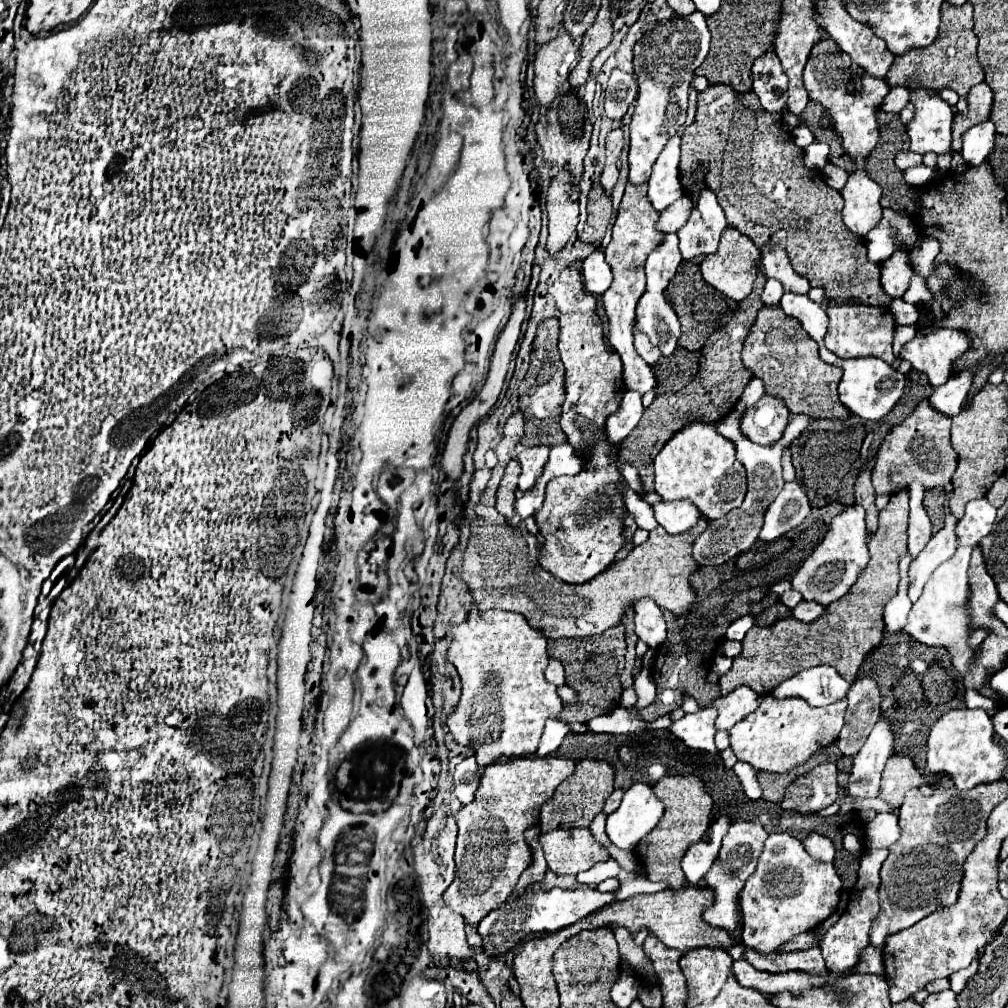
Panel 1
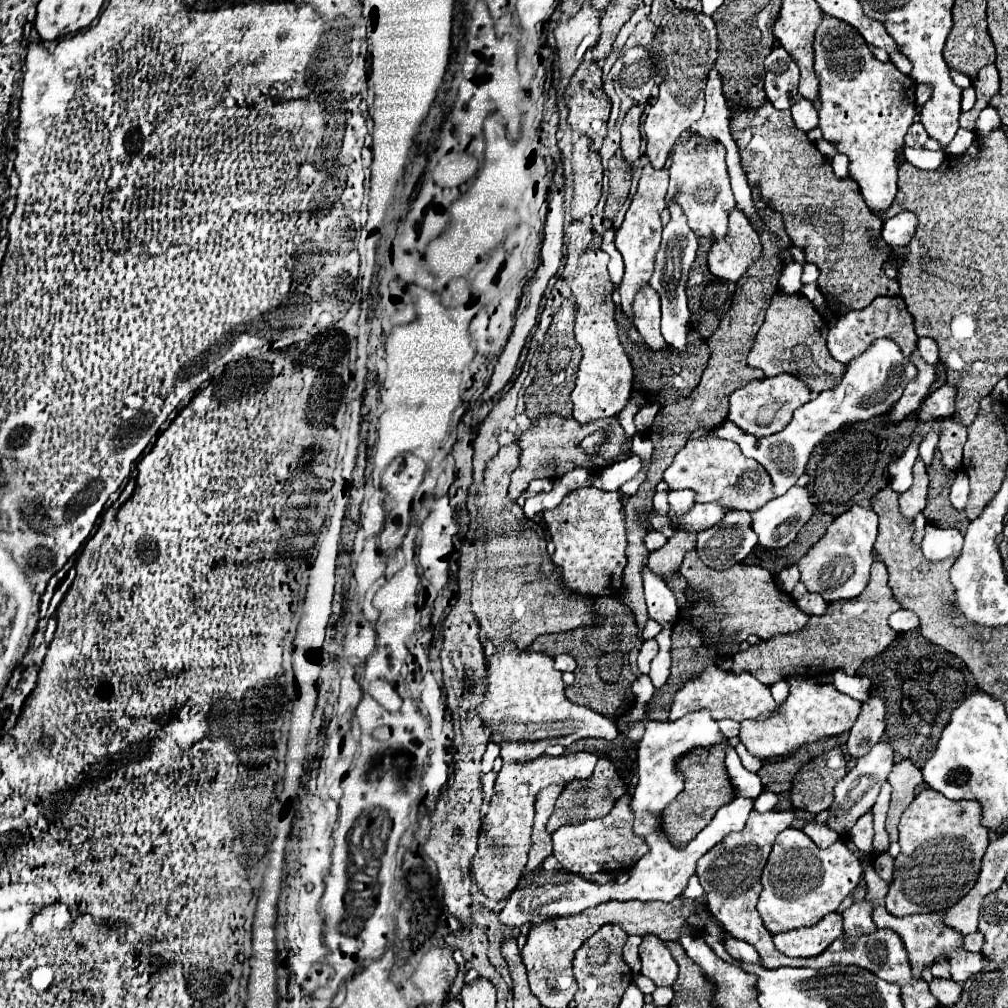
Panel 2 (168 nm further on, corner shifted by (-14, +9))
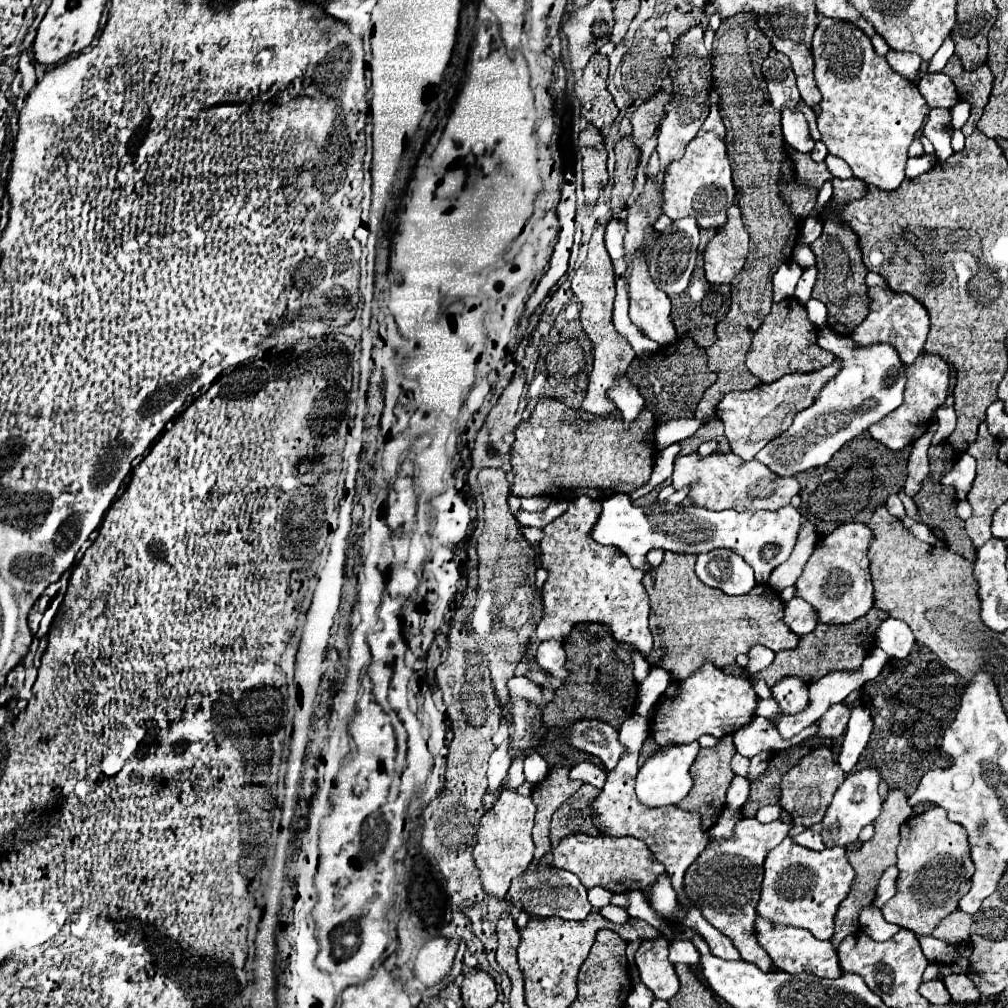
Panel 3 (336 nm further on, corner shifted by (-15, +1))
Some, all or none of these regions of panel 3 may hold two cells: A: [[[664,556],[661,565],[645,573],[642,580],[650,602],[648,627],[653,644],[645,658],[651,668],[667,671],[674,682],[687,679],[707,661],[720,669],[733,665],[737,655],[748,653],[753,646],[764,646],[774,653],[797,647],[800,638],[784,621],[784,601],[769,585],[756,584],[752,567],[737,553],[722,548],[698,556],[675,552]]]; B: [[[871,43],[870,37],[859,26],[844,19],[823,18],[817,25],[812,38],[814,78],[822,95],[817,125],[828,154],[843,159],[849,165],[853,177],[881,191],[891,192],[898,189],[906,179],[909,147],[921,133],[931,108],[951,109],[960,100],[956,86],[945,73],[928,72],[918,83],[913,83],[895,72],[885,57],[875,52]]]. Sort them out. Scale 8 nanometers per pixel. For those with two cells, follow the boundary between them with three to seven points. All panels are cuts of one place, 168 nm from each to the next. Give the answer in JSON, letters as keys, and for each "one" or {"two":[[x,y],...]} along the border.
{"A":{"two":[[696,556],[695,574],[709,586],[716,587],[727,595],[744,594],[756,584]]},"B":{"two":[[917,83],[918,90],[924,100],[932,107]]}}

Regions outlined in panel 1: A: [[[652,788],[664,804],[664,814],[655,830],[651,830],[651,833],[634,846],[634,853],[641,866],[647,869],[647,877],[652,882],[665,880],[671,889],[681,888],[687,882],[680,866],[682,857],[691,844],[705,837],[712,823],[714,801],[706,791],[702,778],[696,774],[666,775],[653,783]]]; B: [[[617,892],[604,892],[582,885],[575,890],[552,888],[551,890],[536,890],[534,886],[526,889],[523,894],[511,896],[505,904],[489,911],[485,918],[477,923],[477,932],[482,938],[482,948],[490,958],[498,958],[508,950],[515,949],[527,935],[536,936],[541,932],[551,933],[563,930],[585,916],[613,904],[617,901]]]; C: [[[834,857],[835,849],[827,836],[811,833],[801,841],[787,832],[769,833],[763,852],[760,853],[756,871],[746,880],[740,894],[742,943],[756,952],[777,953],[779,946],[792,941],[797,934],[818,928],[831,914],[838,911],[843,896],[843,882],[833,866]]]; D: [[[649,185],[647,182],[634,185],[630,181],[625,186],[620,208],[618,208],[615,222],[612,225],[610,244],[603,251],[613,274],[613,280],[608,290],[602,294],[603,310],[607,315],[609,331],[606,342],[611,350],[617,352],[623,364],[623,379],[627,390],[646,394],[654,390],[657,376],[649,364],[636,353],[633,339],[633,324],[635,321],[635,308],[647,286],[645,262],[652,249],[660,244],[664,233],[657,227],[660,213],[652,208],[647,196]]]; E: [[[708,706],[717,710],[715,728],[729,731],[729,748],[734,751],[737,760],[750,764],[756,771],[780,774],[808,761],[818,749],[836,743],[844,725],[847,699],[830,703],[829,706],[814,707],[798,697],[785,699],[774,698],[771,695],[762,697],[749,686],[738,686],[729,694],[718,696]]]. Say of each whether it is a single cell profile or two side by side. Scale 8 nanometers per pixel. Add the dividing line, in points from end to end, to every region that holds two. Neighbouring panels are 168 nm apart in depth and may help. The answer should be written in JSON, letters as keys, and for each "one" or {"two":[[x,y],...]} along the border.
{"A":"one","B":"one","C":{"two":[[801,841],[803,847],[814,858],[832,863]]},"D":"one","E":{"two":[[763,697],[759,706],[746,717],[740,719],[729,731]]}}

